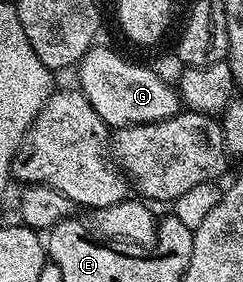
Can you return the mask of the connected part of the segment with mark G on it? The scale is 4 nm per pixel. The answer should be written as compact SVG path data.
M101 43L91 45L78 62L76 72L77 88L81 89L88 103L92 103L96 115L100 115L108 127L152 123L174 117L180 112L179 92L171 82L169 85L156 70L137 65Z

